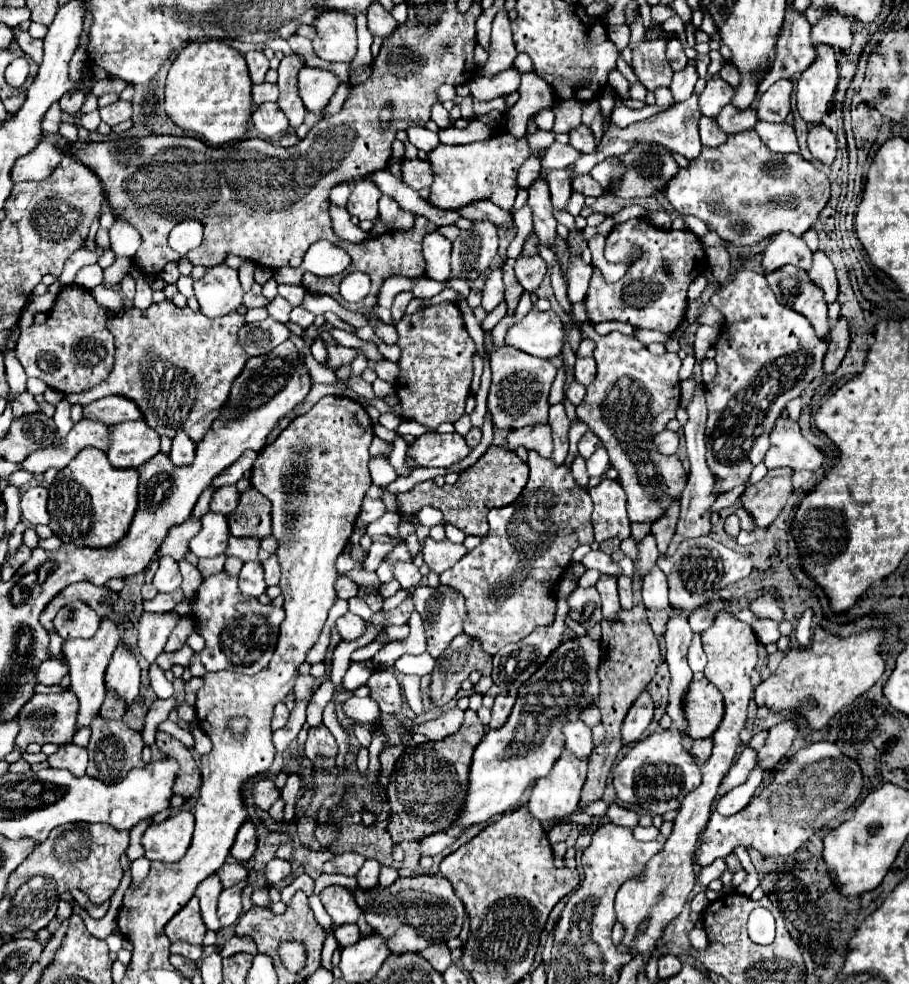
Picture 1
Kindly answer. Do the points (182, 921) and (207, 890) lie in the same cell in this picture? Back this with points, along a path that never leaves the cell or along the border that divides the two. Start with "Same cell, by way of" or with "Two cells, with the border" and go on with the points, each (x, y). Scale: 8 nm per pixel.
Two cells, with the border (195, 896), (199, 899), (200, 911), (207, 932)

